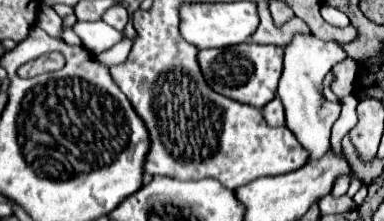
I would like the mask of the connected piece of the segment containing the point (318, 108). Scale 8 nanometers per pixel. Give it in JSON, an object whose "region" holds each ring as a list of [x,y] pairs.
{"region":[[[298,35],[284,49],[284,71],[278,85],[278,99],[284,105],[286,127],[296,135],[300,145],[310,153],[308,161],[320,159],[328,153],[330,127],[341,113],[340,103],[330,103],[322,95],[322,81],[328,71],[346,57],[338,43],[324,43],[312,35]]]}

